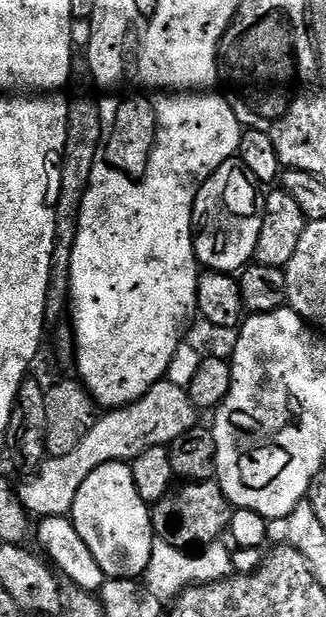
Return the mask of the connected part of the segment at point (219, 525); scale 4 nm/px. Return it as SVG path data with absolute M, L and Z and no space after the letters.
M205 479L202 483L182 481L171 486L170 491L160 497L160 501L152 504L150 524L154 527L155 536L172 547L202 549L219 542L227 534L231 514L232 505L222 492L222 486L214 479Z

